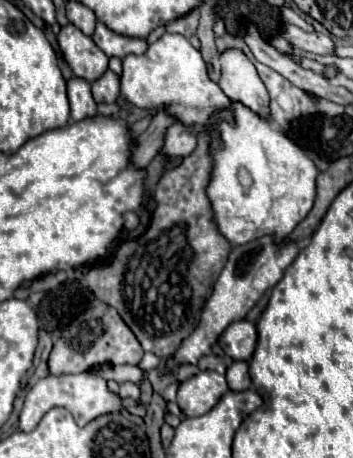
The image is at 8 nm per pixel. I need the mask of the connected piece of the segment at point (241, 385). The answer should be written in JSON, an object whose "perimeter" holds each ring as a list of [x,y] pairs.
{"perimeter":[[[234,360],[228,366],[228,370],[226,370],[226,380],[228,380],[228,386],[232,390],[246,390],[246,388],[250,388],[252,380],[250,380],[250,374],[248,374],[248,362]]]}

